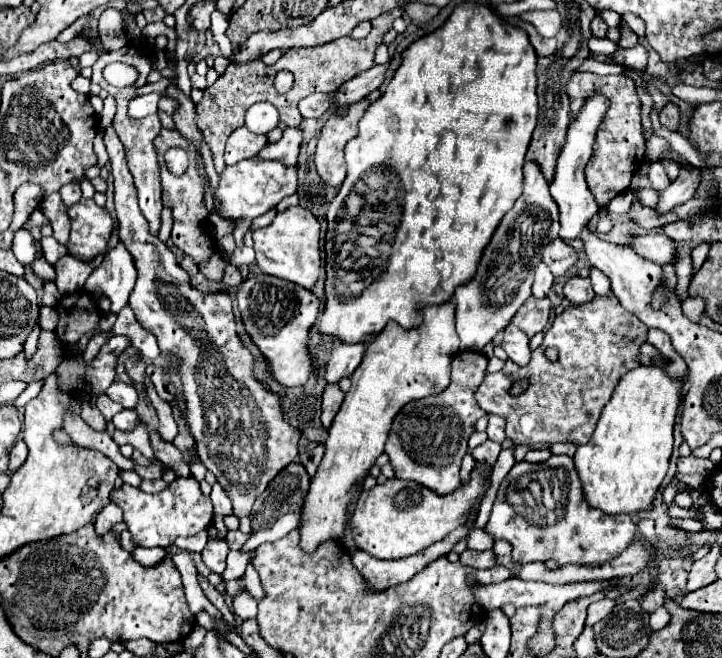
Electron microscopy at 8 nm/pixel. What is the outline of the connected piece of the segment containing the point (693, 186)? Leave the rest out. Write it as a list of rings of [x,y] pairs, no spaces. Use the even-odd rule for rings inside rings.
[[[688,167],[684,171],[680,171],[680,175],[672,181],[672,185],[664,191],[660,191],[660,201],[656,205],[656,209],[660,209],[660,213],[666,213],[668,209],[692,199],[700,187],[700,179],[702,177],[702,169],[700,167]]]

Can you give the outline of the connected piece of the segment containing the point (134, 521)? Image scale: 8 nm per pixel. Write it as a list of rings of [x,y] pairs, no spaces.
[[[177,477],[172,483],[168,485],[166,489],[159,493],[148,494],[144,493],[142,489],[136,489],[132,485],[122,485],[120,491],[114,491],[112,497],[110,497],[116,505],[122,507],[124,511],[124,523],[128,523],[128,529],[132,533],[132,541],[136,545],[142,545],[142,547],[168,547],[174,543],[174,539],[178,535],[182,537],[188,537],[188,535],[196,535],[198,531],[206,529],[210,523],[212,523],[212,503],[210,503],[210,497],[206,497],[200,489],[199,482],[194,477],[184,478]]]

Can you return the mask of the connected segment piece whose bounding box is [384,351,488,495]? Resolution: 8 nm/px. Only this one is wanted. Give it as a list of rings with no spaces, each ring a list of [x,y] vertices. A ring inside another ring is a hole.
[[[460,351],[452,359],[452,381],[442,393],[410,401],[400,409],[400,413],[394,417],[384,449],[398,479],[412,479],[440,495],[458,489],[458,471],[468,449],[468,439],[476,421],[486,415],[474,399],[474,393],[484,379],[486,365],[488,359],[482,353]]]

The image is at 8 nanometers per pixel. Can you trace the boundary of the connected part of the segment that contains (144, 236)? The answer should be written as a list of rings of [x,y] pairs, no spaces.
[[[106,129],[104,143],[110,155],[110,167],[114,175],[114,207],[116,207],[116,217],[120,225],[120,241],[132,253],[136,269],[138,269],[138,281],[130,293],[130,305],[134,309],[138,323],[156,335],[160,351],[166,355],[172,355],[178,361],[176,373],[182,381],[186,419],[196,439],[198,455],[202,463],[208,467],[208,471],[216,475],[218,483],[230,497],[234,505],[234,515],[240,519],[240,531],[250,533],[248,517],[250,517],[252,503],[266,489],[266,485],[276,477],[276,473],[280,473],[288,463],[292,463],[298,457],[300,431],[284,421],[282,397],[274,393],[272,389],[268,389],[264,381],[258,381],[254,377],[256,359],[250,353],[250,349],[244,347],[244,343],[240,341],[236,333],[236,317],[232,311],[230,293],[228,291],[202,293],[190,285],[188,271],[184,271],[178,265],[174,253],[164,243],[156,241],[156,237],[150,237],[148,233],[148,223],[144,221],[138,209],[136,187],[132,181],[132,173],[128,169],[126,151],[124,151],[122,141],[116,137],[112,129]]]

